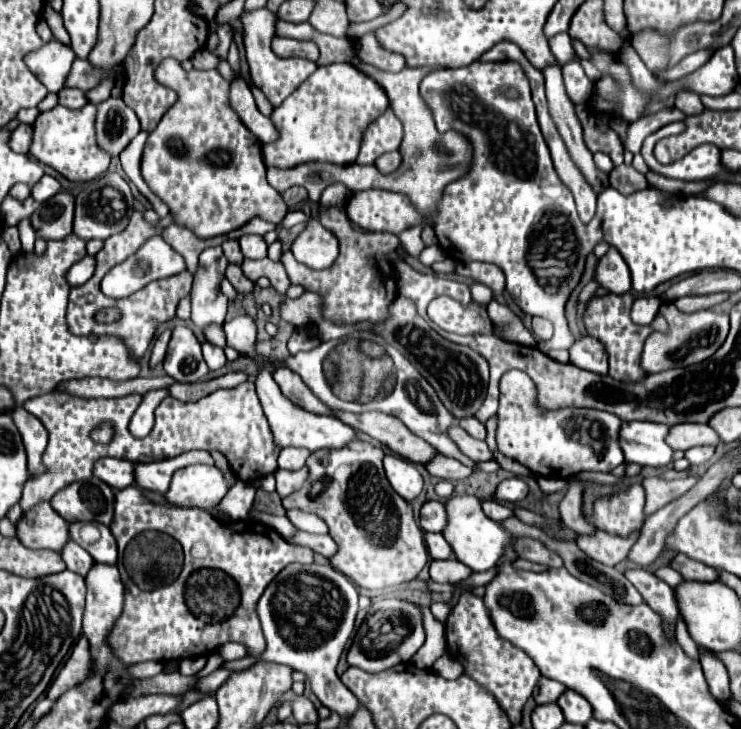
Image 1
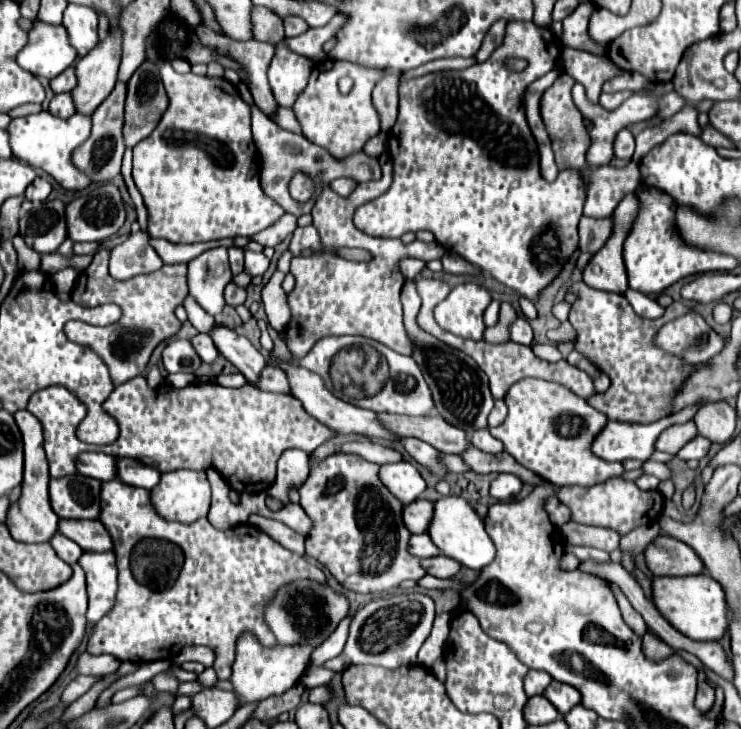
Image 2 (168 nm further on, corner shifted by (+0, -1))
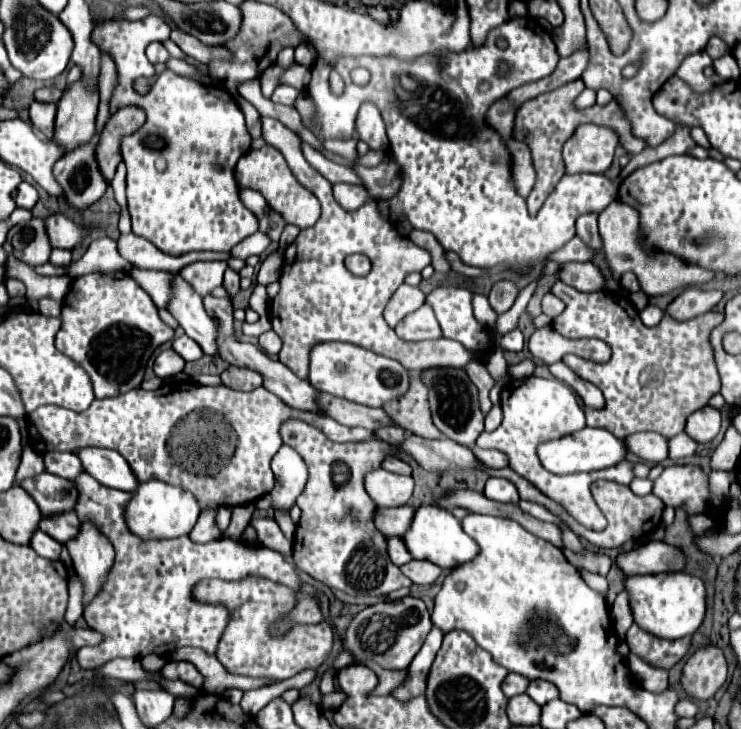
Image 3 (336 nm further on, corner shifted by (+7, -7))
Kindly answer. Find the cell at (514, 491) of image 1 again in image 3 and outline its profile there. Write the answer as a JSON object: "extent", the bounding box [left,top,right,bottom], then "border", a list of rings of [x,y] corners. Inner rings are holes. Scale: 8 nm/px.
{"extent":[485,476,519,504],"border":[[[491,476],[485,484],[485,496],[491,500],[497,500],[497,502],[511,502],[511,504],[519,502],[519,494],[517,494],[515,484],[511,484],[505,478]]]}

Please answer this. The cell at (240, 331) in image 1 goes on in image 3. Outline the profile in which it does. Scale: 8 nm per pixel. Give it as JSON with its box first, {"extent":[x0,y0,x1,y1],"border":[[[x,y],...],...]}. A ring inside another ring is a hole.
{"extent":[309,342,409,408],"border":[[[343,342],[319,344],[311,352],[311,372],[309,382],[315,390],[329,392],[333,396],[381,408],[383,402],[397,398],[409,386],[409,372],[391,358],[383,358],[371,350],[363,350]]]}

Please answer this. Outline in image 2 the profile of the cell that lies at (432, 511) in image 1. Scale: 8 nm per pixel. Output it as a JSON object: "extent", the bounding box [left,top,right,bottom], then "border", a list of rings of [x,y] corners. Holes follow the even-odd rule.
{"extent":[404,500,434,534],"border":[[[416,500],[404,508],[404,524],[412,534],[424,534],[434,518],[434,504],[428,500]]]}

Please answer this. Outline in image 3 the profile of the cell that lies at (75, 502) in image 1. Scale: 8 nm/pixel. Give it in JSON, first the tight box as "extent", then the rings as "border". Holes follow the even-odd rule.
{"extent":[21,472,79,516],"border":[[[43,472],[33,478],[25,478],[21,482],[21,488],[27,490],[27,494],[37,502],[41,514],[45,516],[73,510],[79,496],[71,480],[63,480],[49,472]]]}

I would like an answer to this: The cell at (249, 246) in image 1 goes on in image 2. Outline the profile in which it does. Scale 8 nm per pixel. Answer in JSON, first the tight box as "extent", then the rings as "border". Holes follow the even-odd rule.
{"extent":[244,250,270,276],"border":[[[247,250],[244,252],[244,271],[250,276],[262,276],[270,265],[268,259],[262,252]]]}

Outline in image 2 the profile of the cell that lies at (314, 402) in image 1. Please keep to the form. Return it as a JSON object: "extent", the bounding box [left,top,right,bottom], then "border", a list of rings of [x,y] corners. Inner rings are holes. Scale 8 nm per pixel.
{"extent":[258,366,290,394],"border":[[[266,366],[266,372],[262,372],[262,380],[258,380],[258,388],[266,390],[266,392],[290,394],[288,376],[284,370],[280,370],[276,366]]]}

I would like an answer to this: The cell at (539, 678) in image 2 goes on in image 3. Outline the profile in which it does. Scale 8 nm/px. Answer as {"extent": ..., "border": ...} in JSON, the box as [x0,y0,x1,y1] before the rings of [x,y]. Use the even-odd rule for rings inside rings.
{"extent":[501,672,529,698],"border":[[[509,672],[509,674],[505,676],[505,680],[503,680],[501,690],[503,690],[503,694],[505,694],[507,698],[511,698],[511,696],[517,696],[517,694],[523,694],[523,692],[527,690],[527,684],[529,684],[529,680],[527,680],[525,676],[515,674],[515,672]]]}

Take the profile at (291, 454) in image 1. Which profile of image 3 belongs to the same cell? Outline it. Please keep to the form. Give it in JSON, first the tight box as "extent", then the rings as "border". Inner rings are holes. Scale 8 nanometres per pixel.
{"extent":[271,446,307,508],"border":[[[281,446],[271,460],[271,470],[277,480],[271,490],[273,508],[291,508],[307,482],[307,466],[303,458],[293,448]]]}

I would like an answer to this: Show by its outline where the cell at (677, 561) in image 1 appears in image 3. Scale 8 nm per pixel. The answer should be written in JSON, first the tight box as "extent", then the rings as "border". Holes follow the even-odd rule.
{"extent":[617,540,685,574],"border":[[[651,540],[633,548],[631,552],[621,552],[617,556],[617,566],[625,574],[659,574],[659,572],[679,572],[683,570],[685,558],[681,550]]]}

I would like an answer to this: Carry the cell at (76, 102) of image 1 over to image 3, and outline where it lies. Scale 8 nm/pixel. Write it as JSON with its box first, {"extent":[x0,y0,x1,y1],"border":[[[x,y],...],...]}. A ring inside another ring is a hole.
{"extent":[29,102,55,138],"border":[[[33,102],[29,106],[29,118],[35,128],[39,128],[47,138],[53,136],[53,126],[55,126],[55,104],[43,104],[43,102]]]}

